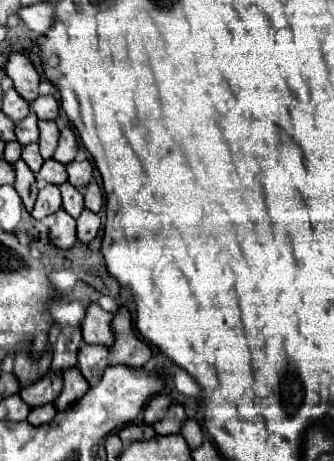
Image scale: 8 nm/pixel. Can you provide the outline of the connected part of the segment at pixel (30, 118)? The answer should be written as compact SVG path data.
M28 114L22 122L16 124L16 136L22 146L28 146L32 142L38 142L38 118L36 114Z

